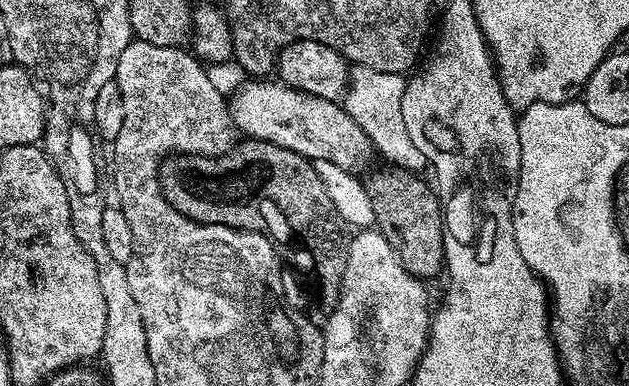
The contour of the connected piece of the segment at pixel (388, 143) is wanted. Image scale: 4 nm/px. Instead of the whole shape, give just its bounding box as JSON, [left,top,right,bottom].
[342,64,428,173]

